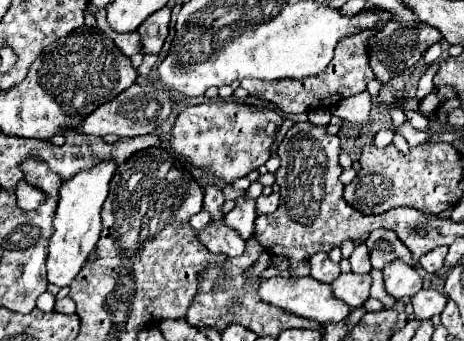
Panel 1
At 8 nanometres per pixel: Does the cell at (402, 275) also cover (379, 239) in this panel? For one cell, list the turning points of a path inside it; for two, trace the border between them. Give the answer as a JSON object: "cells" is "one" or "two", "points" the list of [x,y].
{"cells":"two","points":[[382,271],[385,267],[387,267],[389,263],[392,263],[392,260],[395,259],[400,259],[403,263],[409,264],[409,267],[416,267]]}

